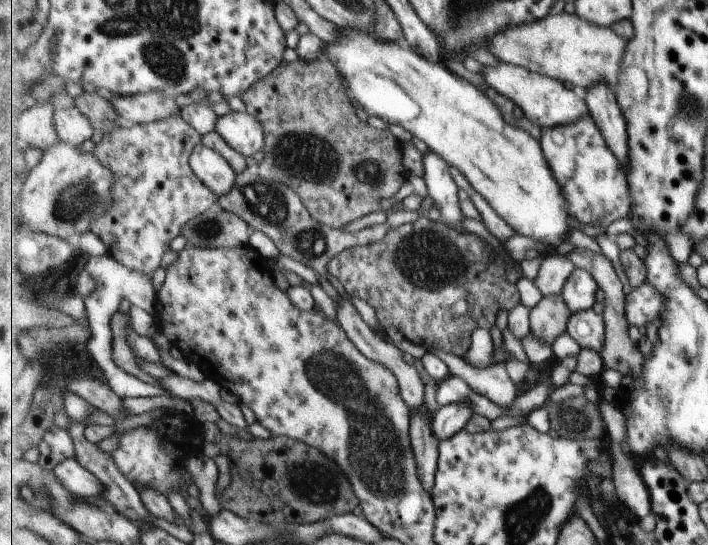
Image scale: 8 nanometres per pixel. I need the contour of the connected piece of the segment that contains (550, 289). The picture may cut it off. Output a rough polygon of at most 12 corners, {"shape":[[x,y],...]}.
{"shape":[[568,255],[542,257],[535,284],[543,296],[562,294],[576,266]]}

